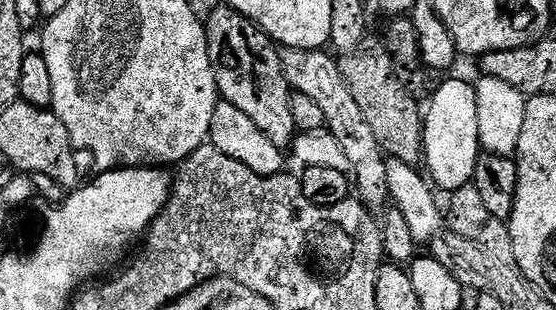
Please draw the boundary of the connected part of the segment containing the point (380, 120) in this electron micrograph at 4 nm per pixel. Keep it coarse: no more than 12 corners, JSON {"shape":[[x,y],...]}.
{"shape":[[383,44],[339,59],[385,155],[419,167],[421,103]]}

